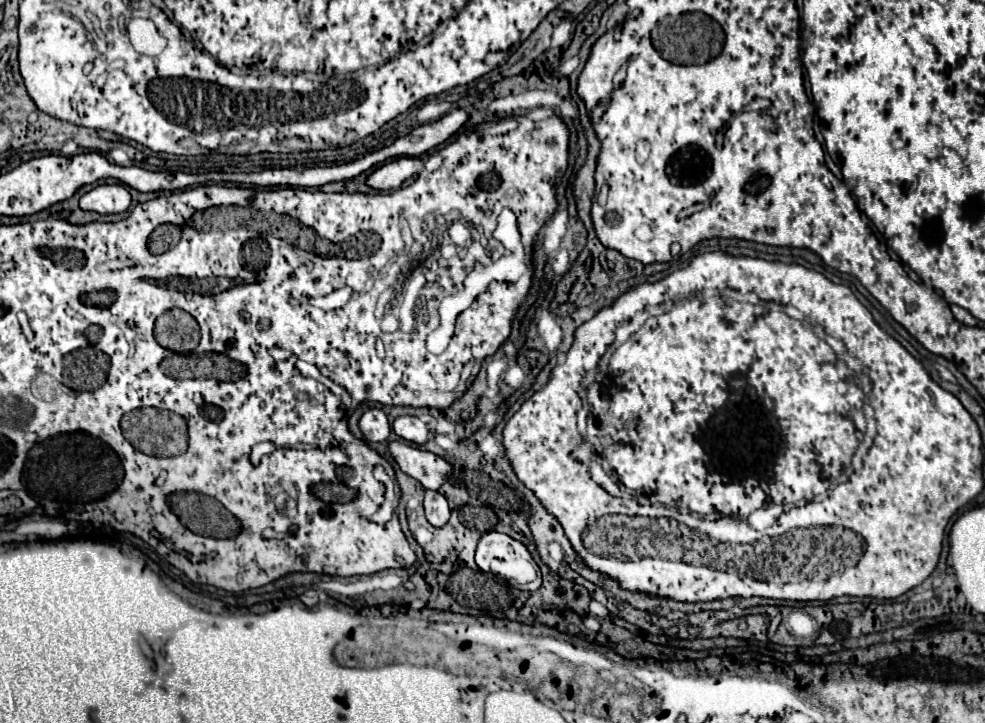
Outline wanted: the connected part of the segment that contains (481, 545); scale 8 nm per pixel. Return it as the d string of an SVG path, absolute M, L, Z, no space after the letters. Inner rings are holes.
M500 532L482 534L476 548L476 564L521 591L532 592L542 585L541 571L526 546Z

